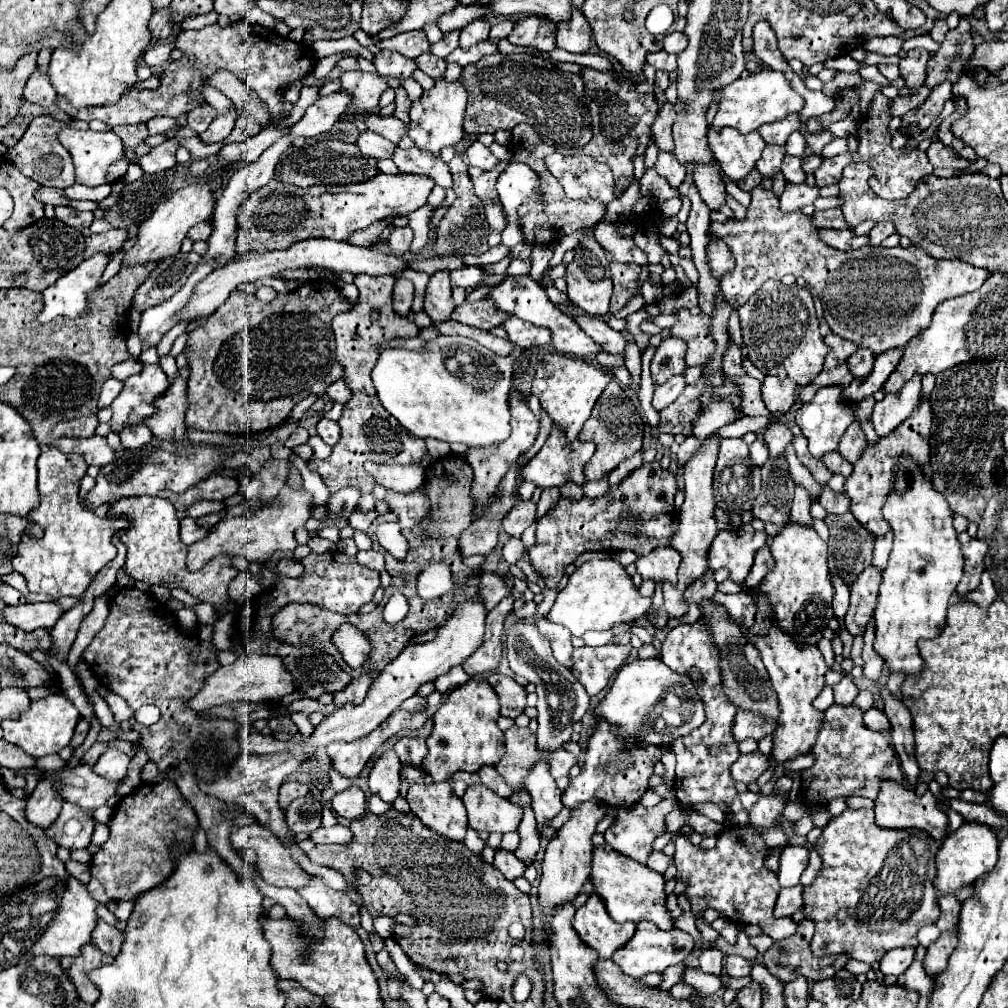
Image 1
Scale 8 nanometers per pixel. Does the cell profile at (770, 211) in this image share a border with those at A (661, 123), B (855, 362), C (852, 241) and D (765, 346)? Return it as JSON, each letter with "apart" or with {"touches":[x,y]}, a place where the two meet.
{"A":"apart","B":{"touches":[868,349]},"C":{"touches":[835,248]},"D":{"touches":[757,290]}}

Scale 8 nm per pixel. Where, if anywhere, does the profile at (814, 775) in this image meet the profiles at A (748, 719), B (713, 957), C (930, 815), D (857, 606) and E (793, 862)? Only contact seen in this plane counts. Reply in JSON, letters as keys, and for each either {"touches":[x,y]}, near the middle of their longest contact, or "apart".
{"A":"apart","B":"apart","C":{"touches":[888,780]},"D":"apart","E":"apart"}

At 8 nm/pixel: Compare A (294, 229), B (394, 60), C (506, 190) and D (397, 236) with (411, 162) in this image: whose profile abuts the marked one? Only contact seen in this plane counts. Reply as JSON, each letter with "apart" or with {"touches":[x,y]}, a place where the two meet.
{"A":{"touches":[419,174]},"B":"apart","C":"apart","D":"apart"}

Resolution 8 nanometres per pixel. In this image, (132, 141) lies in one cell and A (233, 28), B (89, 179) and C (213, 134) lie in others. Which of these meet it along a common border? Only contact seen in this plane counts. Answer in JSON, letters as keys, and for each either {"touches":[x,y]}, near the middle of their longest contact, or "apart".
{"A":{"touches":[128,124]},"B":{"touches":[119,138]},"C":"apart"}

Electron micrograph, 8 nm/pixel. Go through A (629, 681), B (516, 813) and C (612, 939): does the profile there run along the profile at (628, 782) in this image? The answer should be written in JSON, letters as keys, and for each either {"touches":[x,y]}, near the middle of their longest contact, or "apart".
{"A":{"touches":[622,740]},"B":"apart","C":"apart"}

